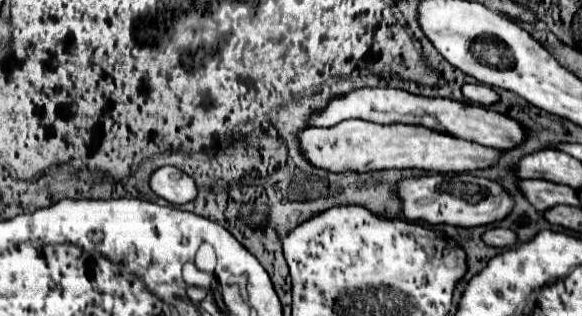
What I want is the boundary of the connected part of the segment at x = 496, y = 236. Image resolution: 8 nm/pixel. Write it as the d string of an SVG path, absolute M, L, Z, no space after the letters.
M493 228L493 230L487 230L483 234L483 240L489 246L507 248L507 246L515 246L517 244L517 234L513 230L509 230L509 228Z

